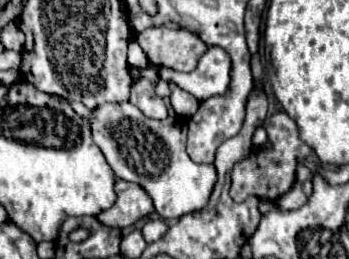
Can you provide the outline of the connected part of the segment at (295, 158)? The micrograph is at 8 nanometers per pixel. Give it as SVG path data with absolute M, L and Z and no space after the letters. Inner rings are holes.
M277 112L269 116L265 128L269 136L269 148L253 146L251 152L231 170L229 194L235 202L243 202L249 196L257 196L259 200L267 200L267 202L277 202L279 196L291 190L291 186L295 184L297 166L311 154L309 146L305 146L305 142L299 140L297 124L285 112Z

